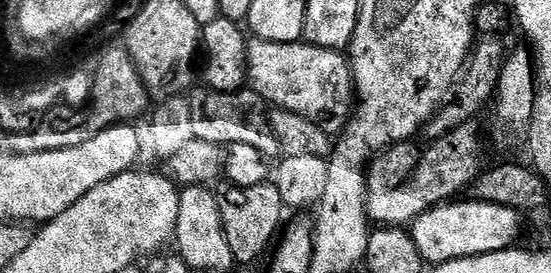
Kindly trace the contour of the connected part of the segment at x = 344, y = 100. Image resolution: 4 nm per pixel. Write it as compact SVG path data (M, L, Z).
M254 38L246 45L246 75L249 87L257 92L267 105L308 117L332 138L343 132L350 122L352 109L356 103L354 73L350 71L347 57L341 51L333 48L318 48L315 44L305 42L281 44Z

